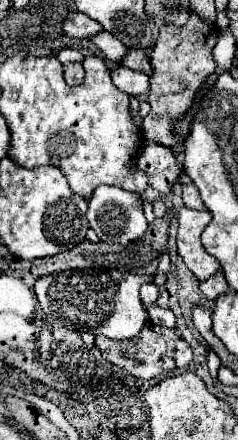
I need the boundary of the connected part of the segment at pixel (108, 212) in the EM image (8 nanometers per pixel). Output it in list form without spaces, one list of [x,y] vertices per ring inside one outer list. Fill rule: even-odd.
[[[98,186],[88,202],[88,222],[90,228],[98,234],[102,242],[118,242],[128,244],[132,240],[138,240],[144,236],[148,228],[148,220],[144,216],[144,202],[140,194],[126,192],[118,186]]]

